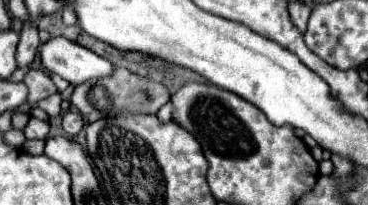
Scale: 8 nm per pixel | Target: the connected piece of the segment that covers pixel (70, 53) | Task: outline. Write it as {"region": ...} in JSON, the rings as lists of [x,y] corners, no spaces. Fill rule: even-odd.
{"region":[[[50,37],[40,45],[38,51],[44,69],[50,73],[58,73],[72,85],[106,77],[114,69],[110,61],[66,37]]]}

